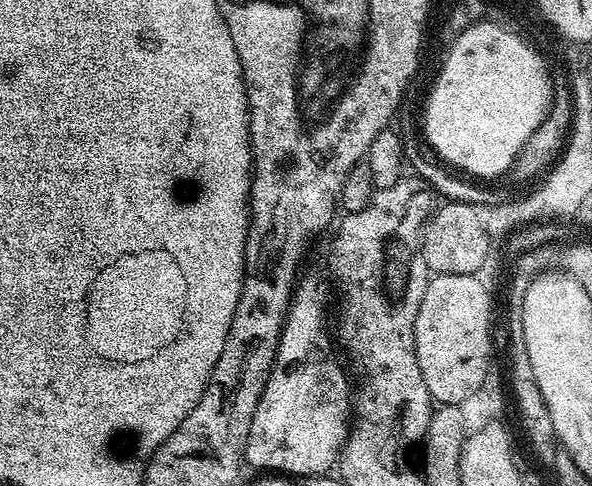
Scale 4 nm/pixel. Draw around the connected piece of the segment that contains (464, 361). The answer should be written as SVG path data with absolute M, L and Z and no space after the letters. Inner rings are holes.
M438 273L430 280L427 291L423 295L423 303L419 307L419 315L415 319L415 351L419 359L419 371L423 371L423 383L427 383L427 391L433 396L434 402L442 405L460 405L469 395L479 391L485 382L485 377L491 373L489 367L489 352L493 349L493 341L489 338L489 298L491 293L484 289L474 274L464 273L463 275L447 275Z

